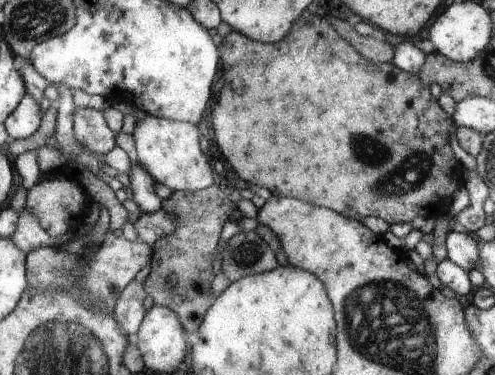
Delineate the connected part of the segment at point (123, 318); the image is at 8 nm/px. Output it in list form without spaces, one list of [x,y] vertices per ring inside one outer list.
[[[135,278],[121,292],[120,298],[116,301],[113,316],[122,326],[123,332],[136,336],[141,322],[148,312],[144,306],[145,291],[143,282],[138,282]]]

